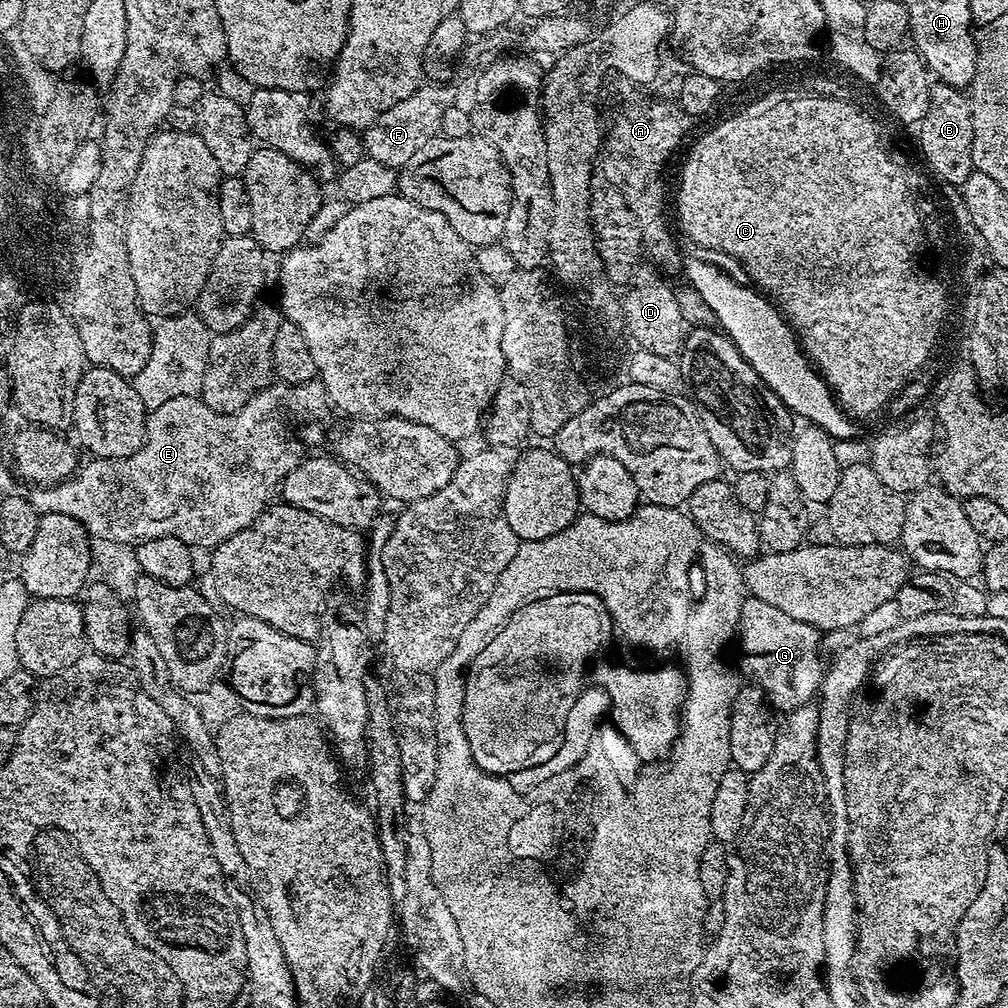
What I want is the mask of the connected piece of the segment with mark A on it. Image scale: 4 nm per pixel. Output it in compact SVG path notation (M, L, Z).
M632 96L616 112L612 125L606 128L606 148L616 156L624 159L628 169L624 172L622 191L630 210L636 215L640 223L640 233L644 239L644 252L668 276L680 276L682 272L682 255L677 247L677 241L668 233L668 224L664 221L664 188L660 185L660 175L672 156L672 151L684 140L688 132L690 117L680 108L679 103L668 100L651 100L648 96Z

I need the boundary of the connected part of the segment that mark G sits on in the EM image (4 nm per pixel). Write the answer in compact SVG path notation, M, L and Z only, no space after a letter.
M749 595L742 606L738 629L739 671L745 681L757 684L777 713L793 712L817 695L824 678L826 664L820 661L820 637L815 626L796 621L778 607Z

